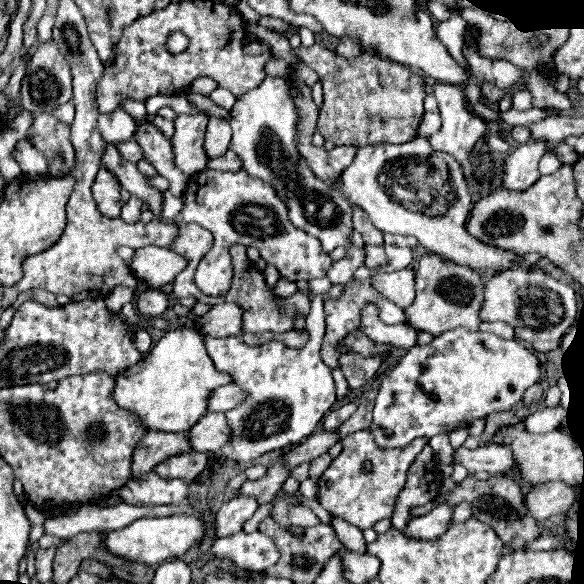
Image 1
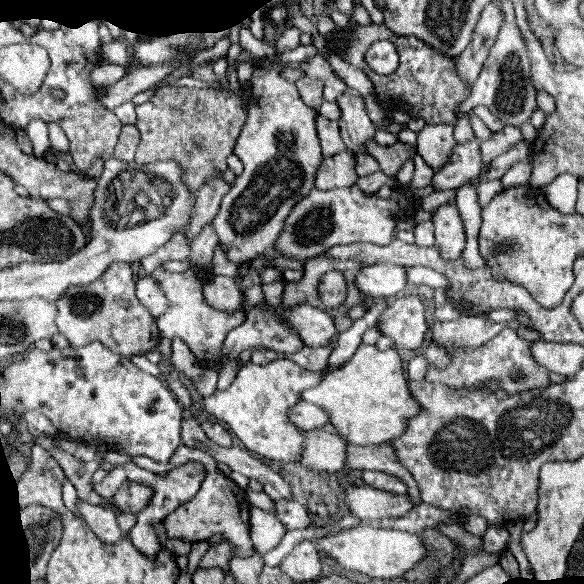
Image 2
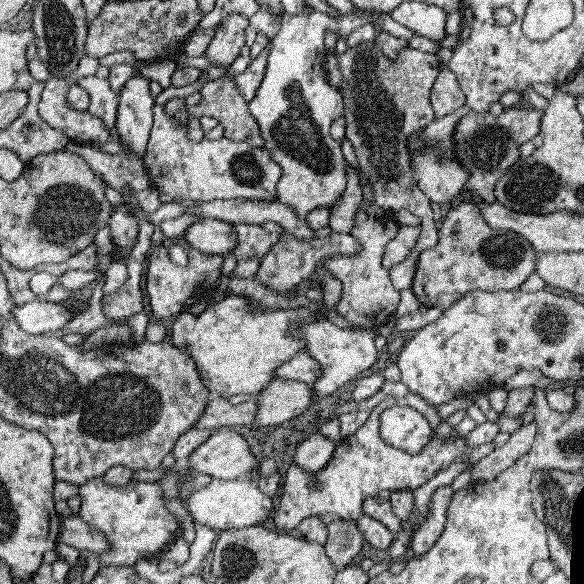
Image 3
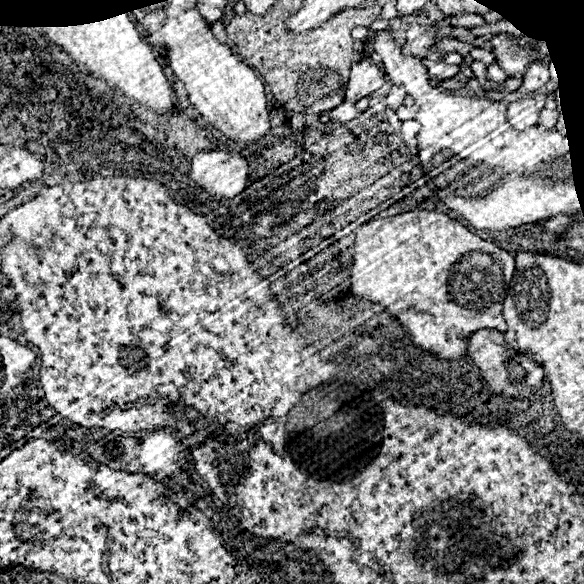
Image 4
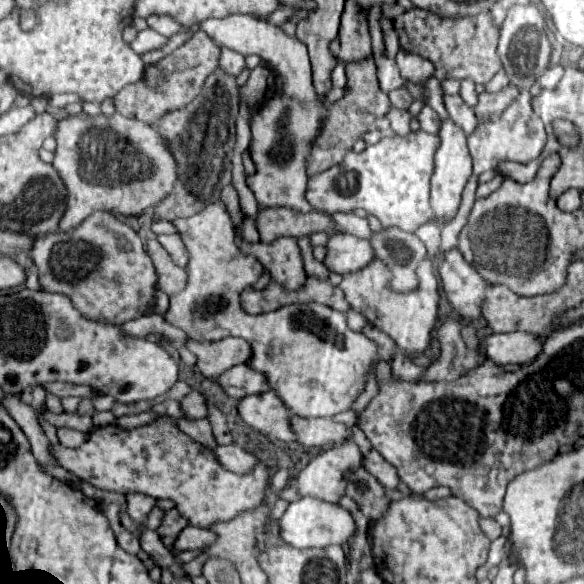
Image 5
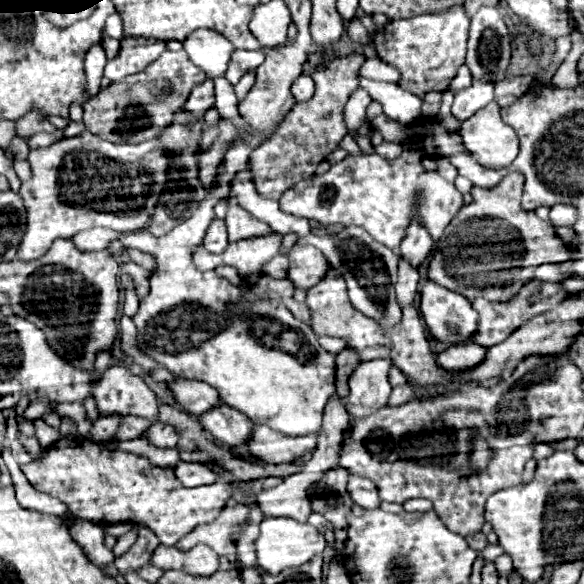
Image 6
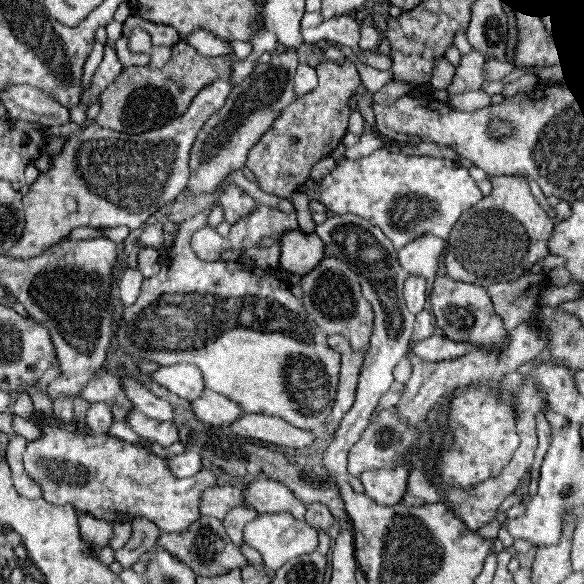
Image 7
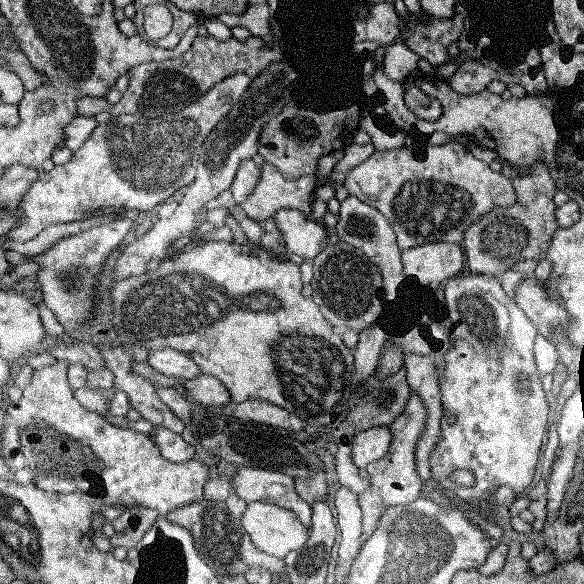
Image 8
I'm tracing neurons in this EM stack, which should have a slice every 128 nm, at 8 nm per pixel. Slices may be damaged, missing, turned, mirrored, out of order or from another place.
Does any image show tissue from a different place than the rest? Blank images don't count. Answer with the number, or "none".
4

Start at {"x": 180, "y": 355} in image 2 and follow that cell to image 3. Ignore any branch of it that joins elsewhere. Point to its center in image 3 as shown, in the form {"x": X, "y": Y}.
{"x": 386, "y": 102}

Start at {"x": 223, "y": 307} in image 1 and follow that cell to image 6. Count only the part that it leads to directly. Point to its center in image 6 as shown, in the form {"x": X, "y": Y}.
{"x": 247, "y": 256}

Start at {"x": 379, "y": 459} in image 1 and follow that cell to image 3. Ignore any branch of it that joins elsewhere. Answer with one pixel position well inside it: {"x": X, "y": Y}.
{"x": 363, "y": 465}

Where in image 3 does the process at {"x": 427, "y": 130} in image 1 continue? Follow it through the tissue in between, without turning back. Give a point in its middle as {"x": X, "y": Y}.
{"x": 447, "y": 98}

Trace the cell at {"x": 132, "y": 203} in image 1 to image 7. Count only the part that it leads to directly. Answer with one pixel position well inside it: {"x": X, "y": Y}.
{"x": 414, "y": 292}

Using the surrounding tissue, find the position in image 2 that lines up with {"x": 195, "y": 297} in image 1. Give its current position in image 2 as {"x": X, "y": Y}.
{"x": 362, "y": 313}

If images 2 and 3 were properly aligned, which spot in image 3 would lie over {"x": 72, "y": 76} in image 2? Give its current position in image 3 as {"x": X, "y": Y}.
{"x": 495, "y": 25}

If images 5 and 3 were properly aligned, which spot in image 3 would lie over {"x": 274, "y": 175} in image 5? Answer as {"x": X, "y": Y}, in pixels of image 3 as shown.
{"x": 308, "y": 158}

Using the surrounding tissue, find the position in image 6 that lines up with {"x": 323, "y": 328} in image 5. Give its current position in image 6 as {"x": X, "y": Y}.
{"x": 300, "y": 346}

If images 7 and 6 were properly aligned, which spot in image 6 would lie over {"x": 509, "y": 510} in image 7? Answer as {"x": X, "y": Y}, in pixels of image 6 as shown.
{"x": 500, "y": 518}

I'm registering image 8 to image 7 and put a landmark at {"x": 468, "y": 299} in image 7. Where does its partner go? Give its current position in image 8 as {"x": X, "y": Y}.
{"x": 482, "y": 294}

